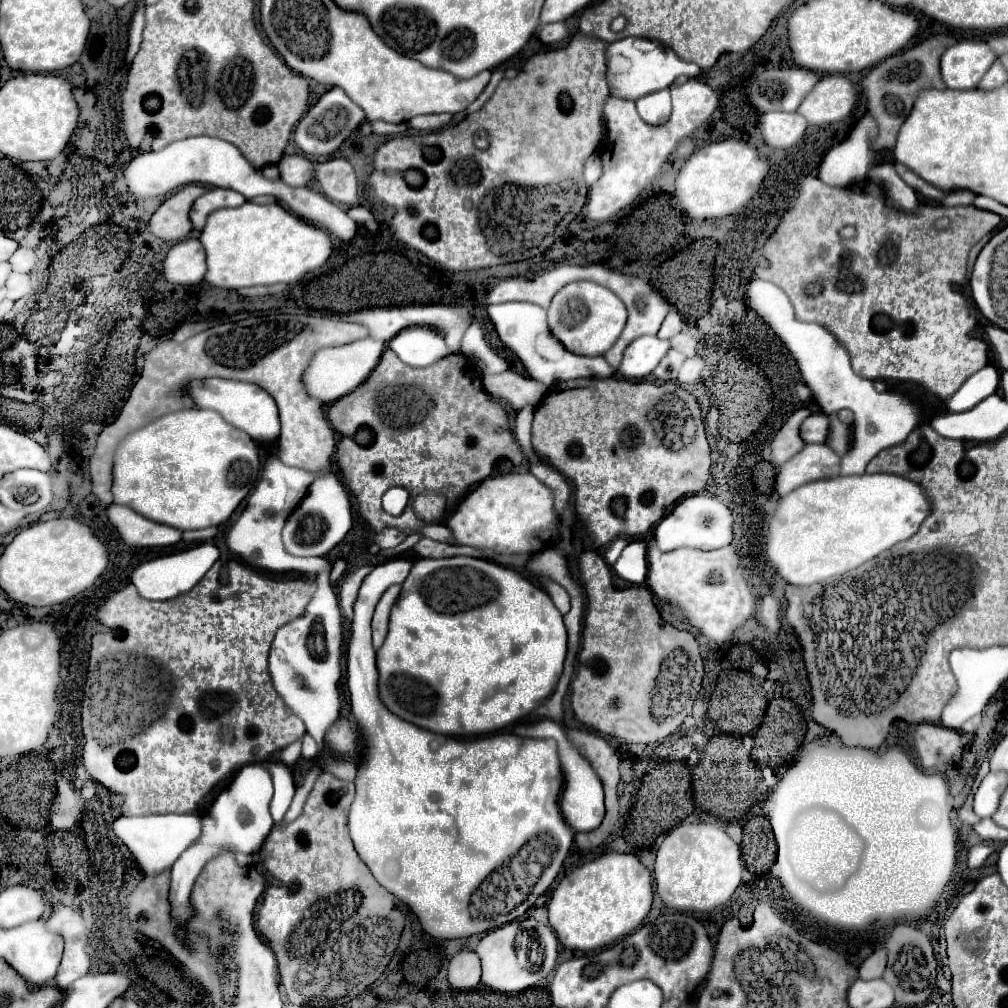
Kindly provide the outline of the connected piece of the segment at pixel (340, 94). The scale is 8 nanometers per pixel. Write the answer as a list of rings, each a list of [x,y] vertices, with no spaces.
[[[332,88],[300,120],[300,124],[296,126],[296,132],[294,132],[294,142],[306,154],[326,156],[326,154],[332,154],[334,150],[338,150],[338,146],[350,136],[350,132],[354,132],[358,128],[358,122],[362,122],[362,110],[344,94],[344,90]]]

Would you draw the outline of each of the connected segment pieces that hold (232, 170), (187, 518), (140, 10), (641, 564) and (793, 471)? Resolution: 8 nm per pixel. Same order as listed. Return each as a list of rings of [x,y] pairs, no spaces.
[[[194,136],[194,138],[172,142],[164,150],[136,156],[126,166],[124,178],[126,178],[128,190],[140,198],[168,194],[178,186],[196,182],[196,184],[208,184],[218,188],[232,188],[248,200],[248,192],[252,190],[248,190],[248,178],[244,178],[244,160],[246,158],[242,156],[242,152],[226,140]]]
[[[178,410],[164,414],[162,418],[146,424],[144,428],[128,434],[114,458],[114,502],[130,506],[148,520],[176,526],[178,530],[200,530],[218,526],[230,518],[238,504],[250,494],[260,478],[260,454],[254,440],[244,432],[228,424],[214,410]]]
[[[144,2],[136,8],[132,24],[130,24],[130,40],[128,40],[128,52],[126,52],[126,64],[130,64],[140,48],[142,42],[142,28],[144,28]]]
[[[632,540],[614,564],[614,572],[632,584],[642,584],[646,580],[646,542]]]
[[[806,444],[804,450],[800,450],[794,458],[790,458],[784,466],[780,466],[774,482],[774,490],[778,496],[784,496],[798,486],[812,482],[812,480],[822,480],[822,478],[834,478],[840,474],[840,456],[828,446],[828,444]]]

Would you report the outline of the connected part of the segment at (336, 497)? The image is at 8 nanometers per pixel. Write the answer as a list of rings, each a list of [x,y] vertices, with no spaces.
[[[330,474],[330,478],[318,478],[310,486],[300,506],[296,506],[296,510],[290,514],[284,526],[282,532],[284,548],[292,556],[326,556],[332,548],[336,548],[344,540],[352,524],[354,520],[352,520],[350,494],[346,492],[344,484],[334,474]]]

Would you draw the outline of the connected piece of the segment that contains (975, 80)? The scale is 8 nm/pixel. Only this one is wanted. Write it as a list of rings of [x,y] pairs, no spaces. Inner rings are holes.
[[[960,40],[950,46],[940,60],[942,80],[946,88],[978,88],[988,66],[996,60],[992,48],[982,40]]]

